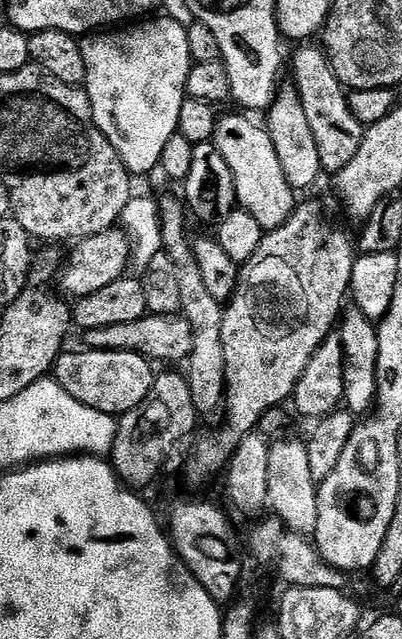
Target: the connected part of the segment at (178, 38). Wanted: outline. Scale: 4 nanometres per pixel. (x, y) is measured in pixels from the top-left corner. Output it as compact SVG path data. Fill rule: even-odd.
M158 17L118 31L96 31L81 41L87 72L85 92L95 125L132 175L160 168L165 145L179 132L187 76L193 64L188 26L171 17Z

